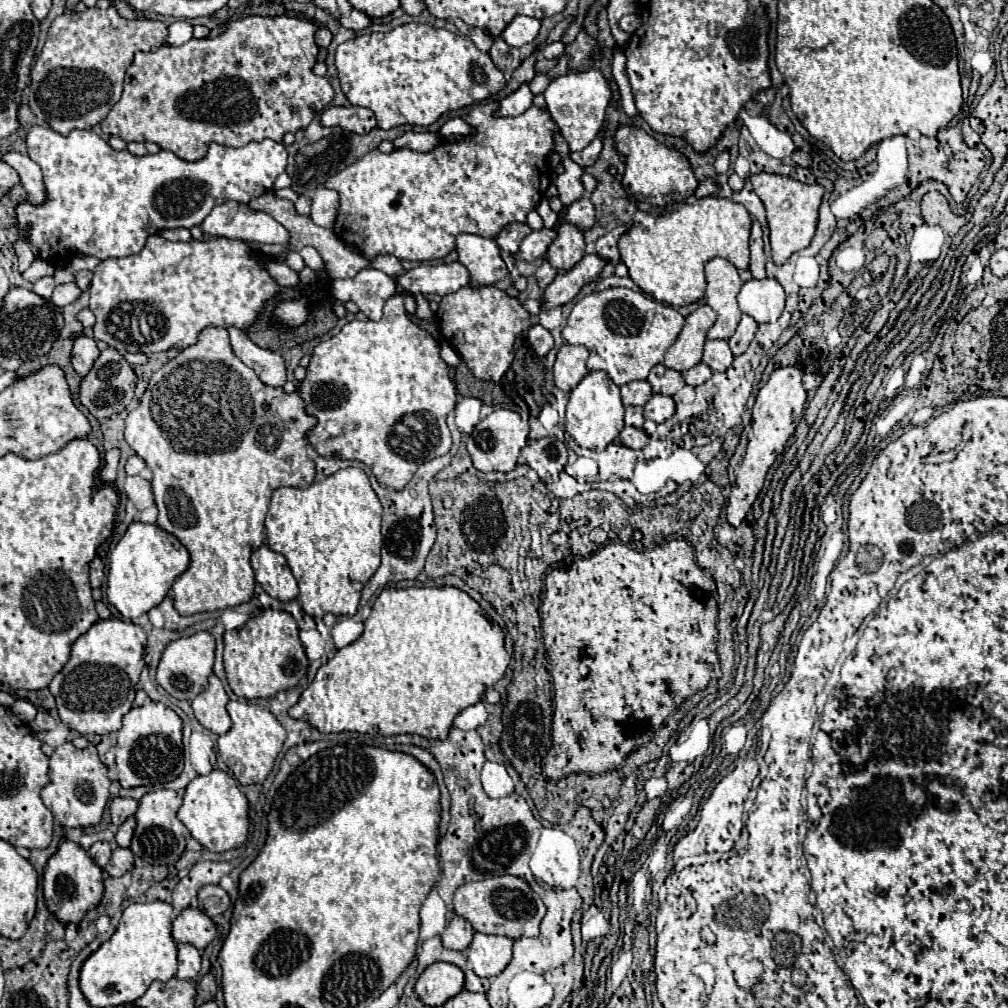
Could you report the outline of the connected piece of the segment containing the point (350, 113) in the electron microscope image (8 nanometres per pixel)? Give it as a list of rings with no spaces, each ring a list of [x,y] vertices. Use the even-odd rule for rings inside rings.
[[[327,107],[325,117],[321,119],[323,127],[343,127],[347,131],[365,135],[367,131],[375,129],[375,115],[371,109],[365,107]]]

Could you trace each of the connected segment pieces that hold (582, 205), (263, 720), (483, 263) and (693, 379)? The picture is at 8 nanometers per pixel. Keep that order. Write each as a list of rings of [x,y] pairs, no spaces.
[[[581,197],[579,201],[571,203],[571,207],[565,213],[565,221],[577,225],[579,229],[589,229],[595,223],[595,209],[589,197]]]
[[[229,701],[227,713],[233,721],[229,733],[221,735],[217,741],[219,753],[227,767],[233,771],[233,775],[239,779],[241,785],[251,783],[263,783],[265,777],[271,773],[275,757],[279,755],[283,741],[287,737],[285,729],[279,725],[279,721],[273,717],[273,713],[267,707],[261,707],[257,703],[243,703],[243,701]]]
[[[461,233],[457,237],[459,263],[463,263],[471,273],[471,285],[483,287],[501,281],[507,275],[507,267],[501,259],[501,249],[495,239],[481,235]]]
[[[697,363],[695,367],[691,367],[689,371],[683,373],[683,379],[685,379],[687,385],[697,387],[697,385],[705,383],[707,379],[711,379],[711,369],[709,369],[705,363]]]

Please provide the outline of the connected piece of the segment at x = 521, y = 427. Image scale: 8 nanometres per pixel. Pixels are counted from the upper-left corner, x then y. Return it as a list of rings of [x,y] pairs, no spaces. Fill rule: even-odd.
[[[495,409],[489,417],[479,421],[473,429],[473,433],[467,439],[467,451],[473,459],[473,467],[477,471],[501,471],[509,473],[517,465],[517,457],[521,449],[527,445],[527,435],[529,435],[529,423],[519,417],[519,413],[509,411],[509,409]]]

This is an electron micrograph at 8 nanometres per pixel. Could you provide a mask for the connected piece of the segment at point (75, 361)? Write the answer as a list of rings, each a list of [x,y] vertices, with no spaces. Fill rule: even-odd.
[[[79,335],[79,337],[75,339],[73,355],[71,355],[71,365],[73,365],[73,369],[75,369],[81,377],[85,377],[97,357],[99,357],[99,349],[97,349],[97,345],[95,345],[95,339],[85,337],[85,335]]]

